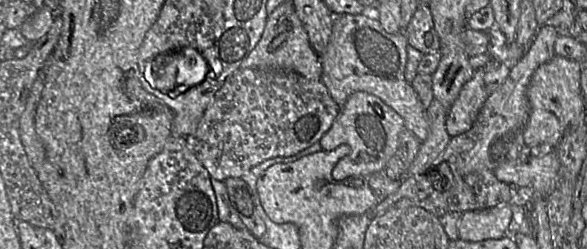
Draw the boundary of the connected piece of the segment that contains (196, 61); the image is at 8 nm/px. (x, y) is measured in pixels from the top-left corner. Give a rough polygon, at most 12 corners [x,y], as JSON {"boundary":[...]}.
{"boundary":[[183,50],[159,76],[173,72],[179,90],[201,83],[207,62],[196,50]]}

